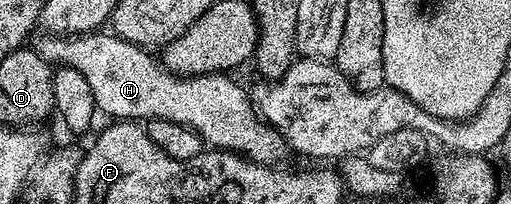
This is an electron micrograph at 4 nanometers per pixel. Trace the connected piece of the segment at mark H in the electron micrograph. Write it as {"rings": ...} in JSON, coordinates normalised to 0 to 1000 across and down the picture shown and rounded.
{"rings":[[[78,157],[61,191],[59,240],[82,294],[110,324],[153,333],[168,397],[176,407],[176,451],[184,451],[184,510],[198,564],[213,559],[219,588],[341,588],[341,608],[356,608],[380,642],[409,721],[427,735],[448,735],[452,755],[468,755],[489,794],[511,794],[517,814],[540,814],[562,755],[568,721],[554,667],[526,618],[509,574],[497,525],[495,485],[477,451],[462,402],[452,402],[444,358],[389,363],[378,382],[337,363],[303,260],[292,255],[280,225],[266,225],[245,186],[227,181],[225,162],[182,157],[176,167],[137,167],[112,176]]]}

